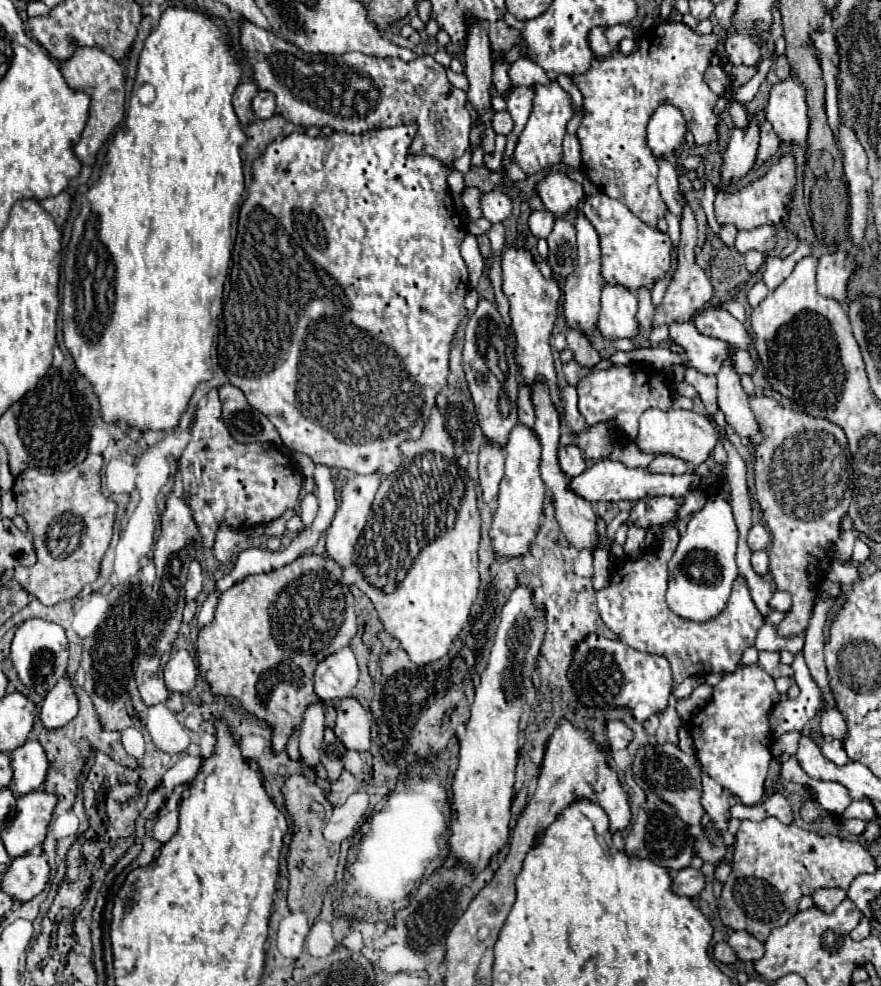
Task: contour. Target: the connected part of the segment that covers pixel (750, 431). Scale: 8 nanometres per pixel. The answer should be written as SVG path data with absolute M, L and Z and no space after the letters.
M731 359L725 361L717 373L719 381L719 409L725 413L727 423L741 439L749 439L753 445L761 443L761 427L749 409L747 393L739 383L739 375L733 371Z

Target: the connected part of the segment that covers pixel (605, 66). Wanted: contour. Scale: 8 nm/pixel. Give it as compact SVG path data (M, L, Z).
M661 23L661 25L647 29L639 37L637 53L633 55L613 53L611 57L603 57L603 59L595 57L591 69L585 75L573 77L577 89L583 95L583 109L585 109L585 117L577 131L577 137L581 143L583 171L605 195L625 203L647 225L655 227L657 219L665 215L665 203L661 201L661 195L657 189L657 163L655 163L653 153L649 151L647 135L645 135L649 115L653 115L653 111L663 101L669 101L681 109L687 121L687 127L695 135L697 145L711 145L719 141L717 125L721 119L715 113L715 103L719 95L709 89L709 85L703 79L703 73L709 67L709 61L721 43L723 43L723 37L717 33L699 35L685 23Z

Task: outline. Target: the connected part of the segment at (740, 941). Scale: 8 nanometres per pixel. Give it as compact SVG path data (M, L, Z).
M735 931L735 933L729 937L729 945L737 951L737 957L739 957L741 961L757 961L757 959L761 959L761 955L765 953L763 943L759 943L755 937L751 937L751 935L745 933L745 931Z

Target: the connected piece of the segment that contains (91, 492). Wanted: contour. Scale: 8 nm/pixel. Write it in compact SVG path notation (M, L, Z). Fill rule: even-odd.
M89 453L83 463L75 465L67 473L59 471L47 475L39 473L37 469L25 469L15 479L13 495L17 501L17 513L25 519L27 527L31 529L37 549L37 563L31 567L17 567L15 579L27 593L37 597L43 605L57 605L61 601L75 599L85 585L97 581L99 577L101 559L111 543L115 513L117 513L117 503L101 493L101 467L103 467L103 457L97 453Z

